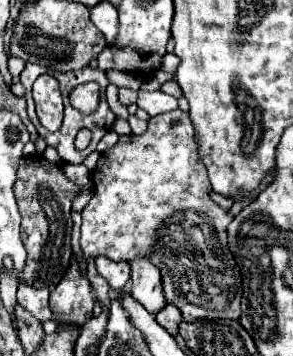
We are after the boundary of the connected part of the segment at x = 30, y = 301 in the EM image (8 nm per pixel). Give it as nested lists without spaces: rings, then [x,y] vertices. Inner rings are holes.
[[[20,283],[18,285],[18,303],[22,307],[26,307],[26,311],[30,311],[34,317],[38,317],[38,321],[46,321],[52,319],[52,311],[48,305],[48,289],[34,289],[30,285]]]

